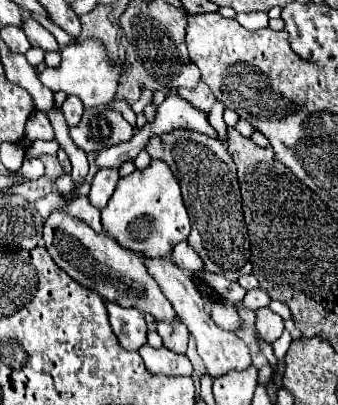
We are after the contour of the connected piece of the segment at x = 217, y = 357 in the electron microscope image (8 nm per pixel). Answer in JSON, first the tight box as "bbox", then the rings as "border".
{"bbox":[142,255,252,377],"border":[[[142,255],[142,261],[146,263],[148,267],[148,273],[156,279],[156,283],[160,285],[160,289],[164,291],[164,295],[170,299],[174,311],[180,315],[180,319],[184,321],[184,325],[188,327],[188,331],[194,335],[196,339],[196,345],[198,345],[198,355],[202,357],[206,369],[208,369],[208,375],[210,377],[218,377],[218,373],[228,373],[232,369],[246,369],[252,365],[252,357],[248,353],[248,347],[246,343],[236,337],[234,333],[226,333],[222,329],[218,329],[212,319],[208,317],[208,311],[206,311],[206,303],[202,299],[202,295],[198,293],[196,285],[192,283],[190,275],[186,271],[180,271],[180,267],[176,267],[176,263],[172,263],[172,259],[148,259]]]}

